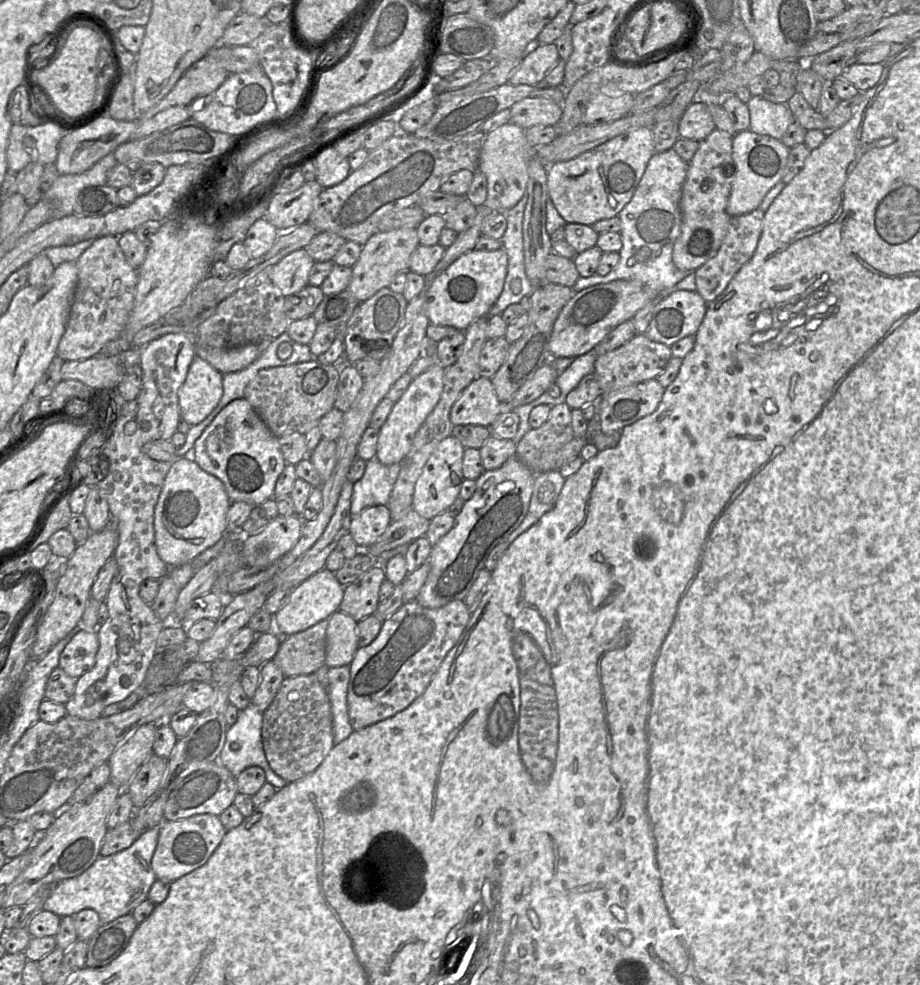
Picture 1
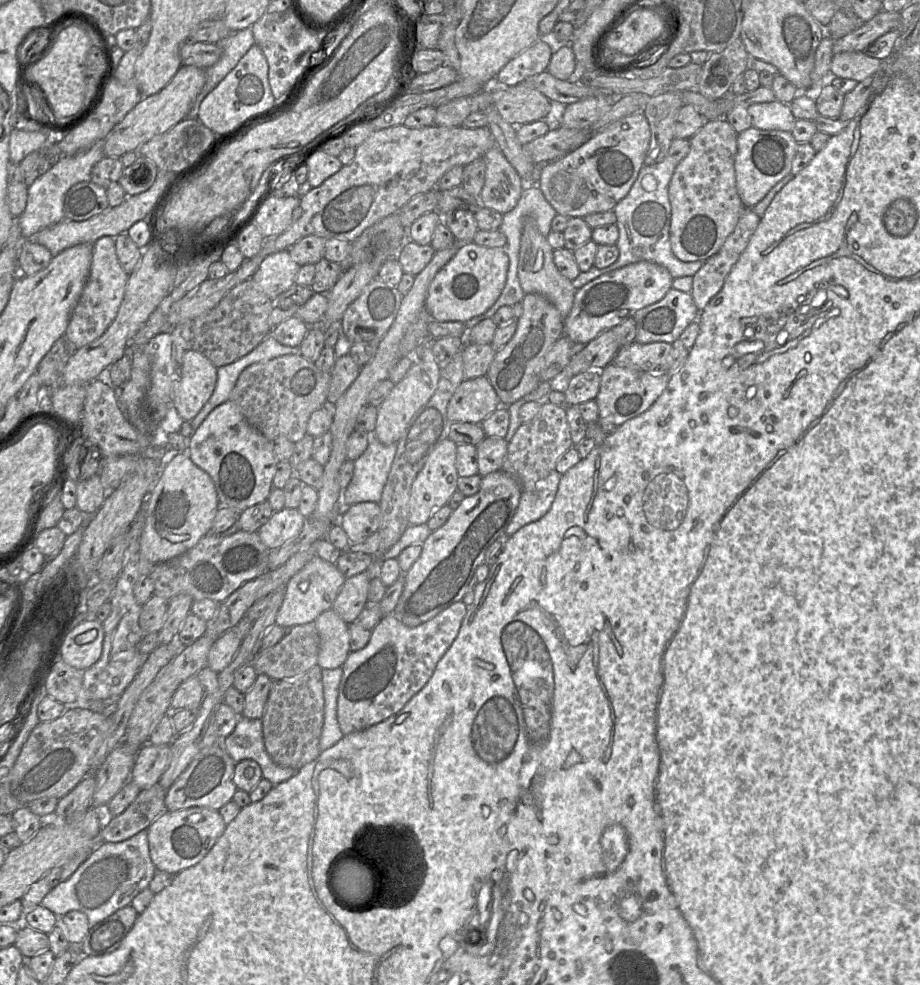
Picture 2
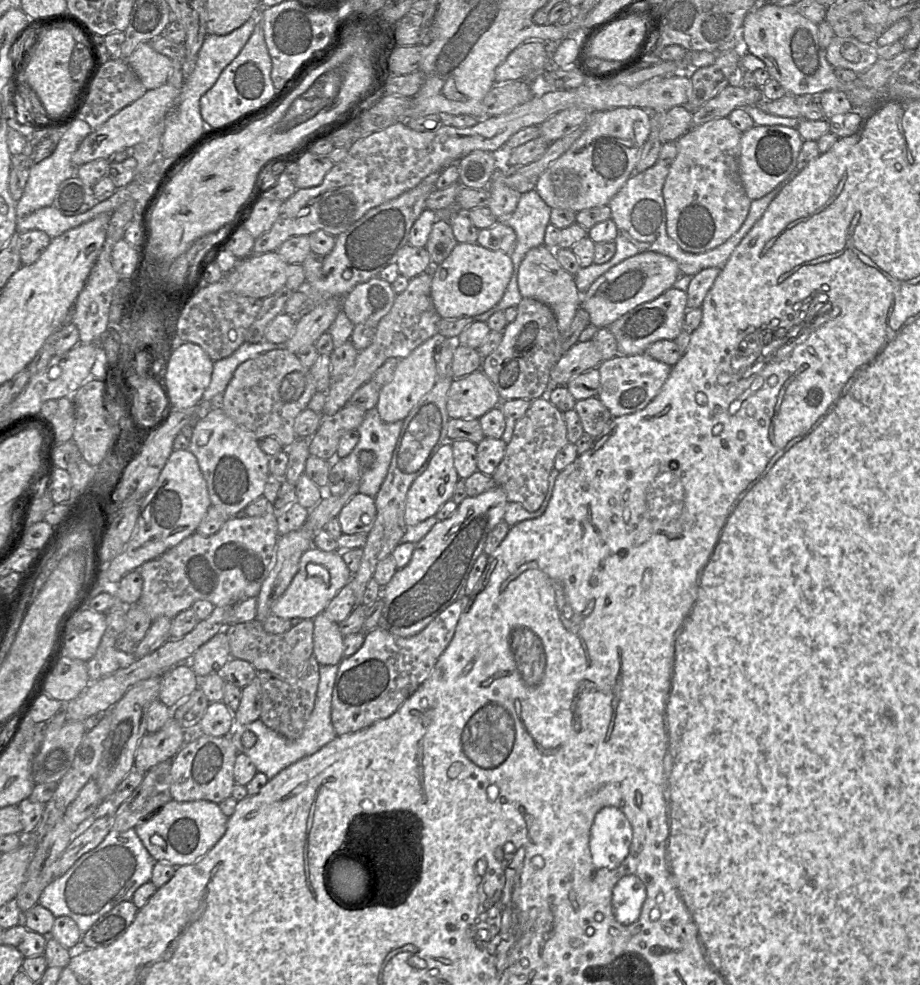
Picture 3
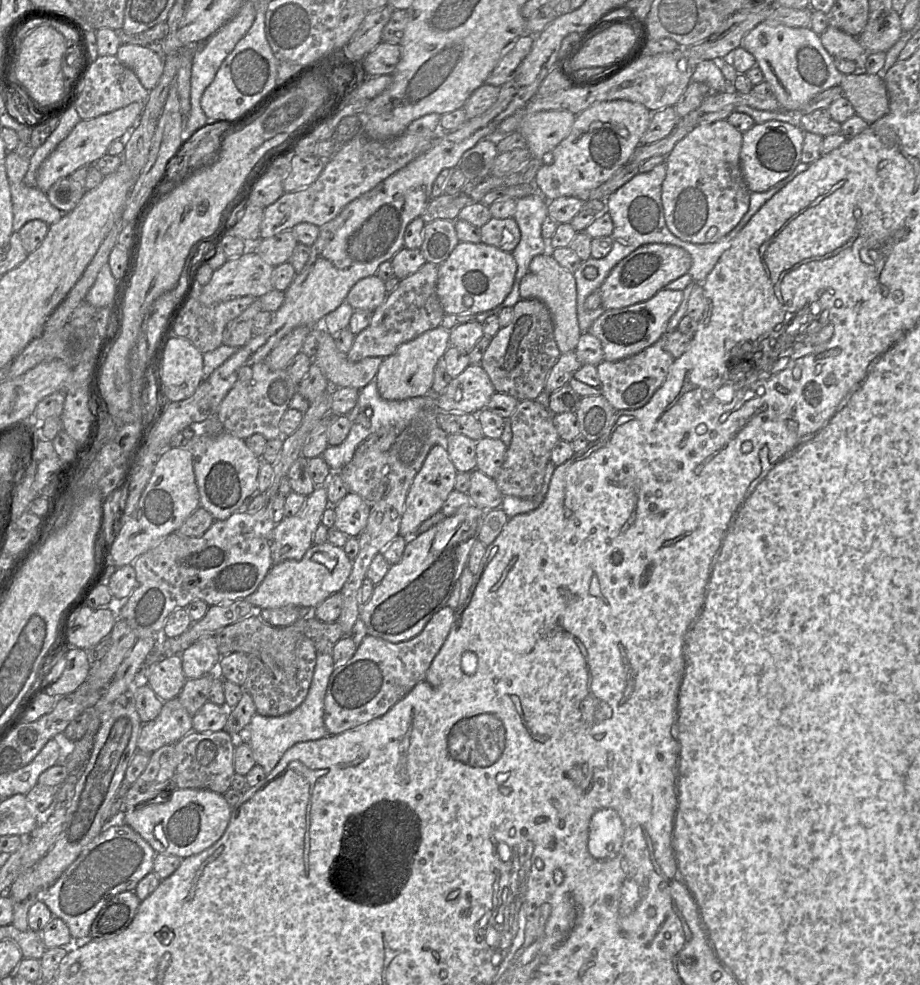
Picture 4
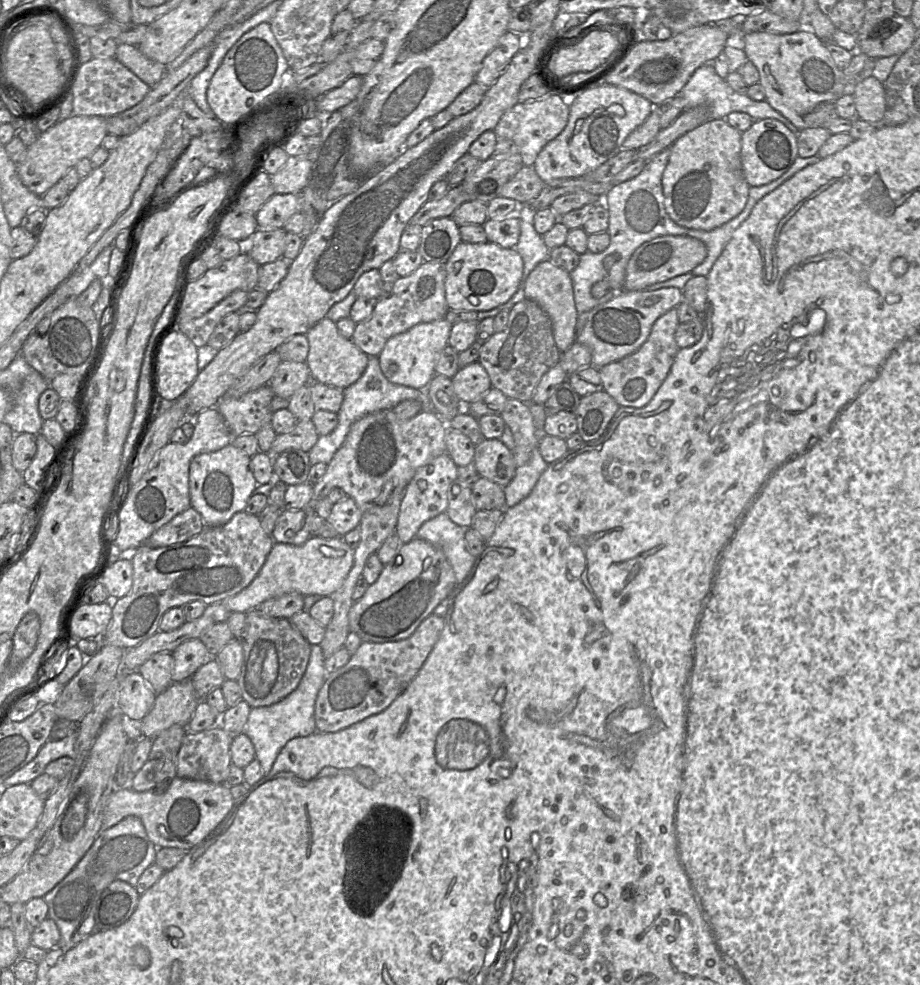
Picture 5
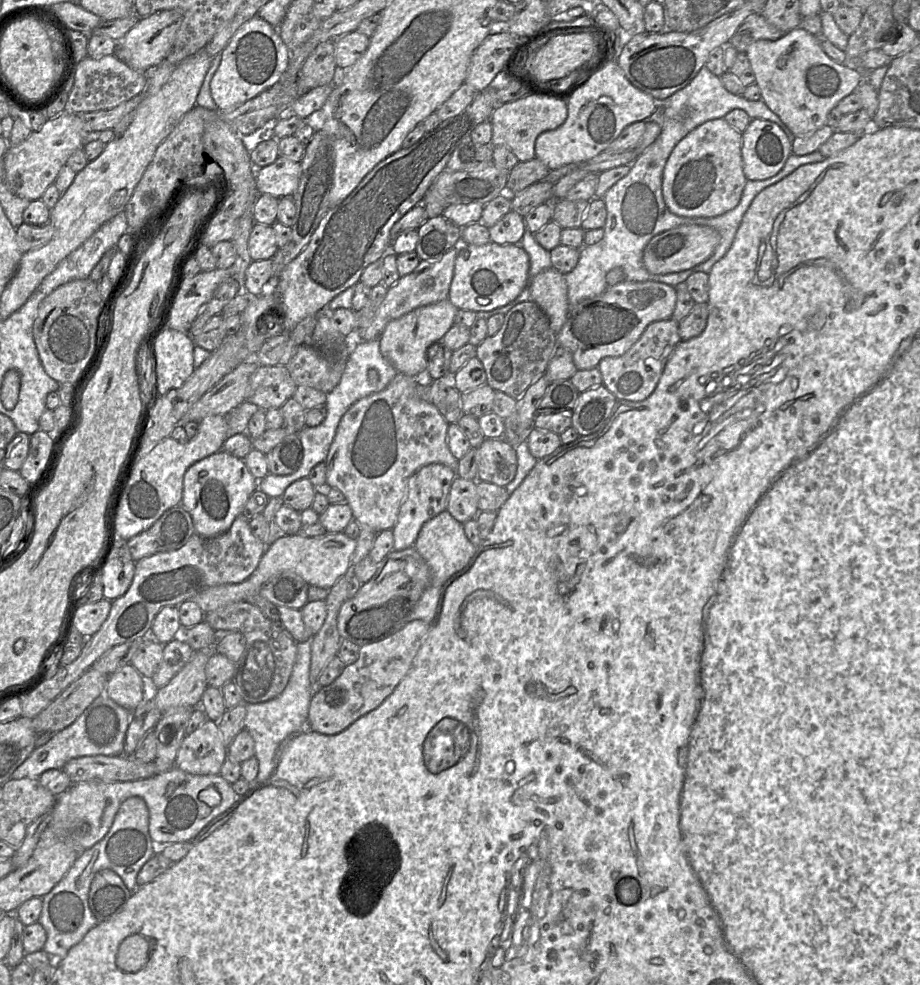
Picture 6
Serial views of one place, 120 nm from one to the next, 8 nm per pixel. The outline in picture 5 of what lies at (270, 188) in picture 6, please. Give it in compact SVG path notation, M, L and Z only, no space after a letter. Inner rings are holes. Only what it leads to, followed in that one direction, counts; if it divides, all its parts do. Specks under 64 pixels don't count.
M308 155L289 156L284 166L270 176L277 194L300 192L308 183L311 162Z

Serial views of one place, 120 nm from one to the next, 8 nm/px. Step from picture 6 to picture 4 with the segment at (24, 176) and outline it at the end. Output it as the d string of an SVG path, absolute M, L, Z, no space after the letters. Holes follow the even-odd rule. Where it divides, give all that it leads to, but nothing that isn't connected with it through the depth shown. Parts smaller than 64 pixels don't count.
M134 102L96 118L81 120L40 165L36 175L36 186L47 193L59 179L69 177L83 166L94 165L98 159L107 154L108 147L114 140L126 138L140 119L144 107L145 103Z

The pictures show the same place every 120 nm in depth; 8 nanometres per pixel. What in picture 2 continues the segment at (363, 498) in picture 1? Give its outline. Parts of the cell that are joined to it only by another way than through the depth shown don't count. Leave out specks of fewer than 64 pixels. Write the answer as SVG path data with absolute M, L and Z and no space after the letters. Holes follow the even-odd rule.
M374 432L369 433L367 449L358 459L352 460L353 476L343 491L345 507L366 501L379 503L397 452L397 443L383 444Z

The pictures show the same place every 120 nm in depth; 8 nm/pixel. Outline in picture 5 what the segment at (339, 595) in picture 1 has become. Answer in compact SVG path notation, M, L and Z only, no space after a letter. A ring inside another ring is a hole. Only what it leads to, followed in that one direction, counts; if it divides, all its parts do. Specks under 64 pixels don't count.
M310 536L302 545L274 542L266 561L253 581L239 593L221 602L231 612L245 612L264 601L289 592L303 596L330 596L344 582L354 563L354 551L341 537L331 539Z

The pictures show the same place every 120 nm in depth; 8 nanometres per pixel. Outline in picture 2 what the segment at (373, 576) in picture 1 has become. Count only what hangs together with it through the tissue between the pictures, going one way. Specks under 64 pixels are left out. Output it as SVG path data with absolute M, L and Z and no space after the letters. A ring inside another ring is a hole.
M367 572L345 580L332 609L347 623L354 623L366 603L371 579Z

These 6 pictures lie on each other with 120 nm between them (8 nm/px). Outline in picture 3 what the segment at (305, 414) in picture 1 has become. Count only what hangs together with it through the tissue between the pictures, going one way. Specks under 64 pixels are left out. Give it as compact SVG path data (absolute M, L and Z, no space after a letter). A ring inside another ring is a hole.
M275 349L238 366L221 396L221 408L240 427L254 433L257 439L275 437L284 447L297 439L295 418L307 408L316 392L310 369L300 363L297 355L286 349Z

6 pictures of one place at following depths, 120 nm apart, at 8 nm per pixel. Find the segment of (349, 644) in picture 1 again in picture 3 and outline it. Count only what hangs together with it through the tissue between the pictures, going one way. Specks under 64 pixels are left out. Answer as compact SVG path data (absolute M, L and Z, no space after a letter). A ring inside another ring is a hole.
M325 613L313 619L313 656L319 665L338 665L344 658L344 637L339 623L330 620Z

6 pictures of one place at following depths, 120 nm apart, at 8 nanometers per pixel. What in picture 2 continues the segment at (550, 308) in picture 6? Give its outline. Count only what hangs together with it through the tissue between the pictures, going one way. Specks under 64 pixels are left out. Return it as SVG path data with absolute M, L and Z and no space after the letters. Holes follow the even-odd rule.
M526 217L522 230L518 263L520 285L525 294L534 293L546 297L565 319L572 308L577 290L572 281L564 277L557 269L553 252L554 249L549 244L547 237L539 232L536 222L531 217Z

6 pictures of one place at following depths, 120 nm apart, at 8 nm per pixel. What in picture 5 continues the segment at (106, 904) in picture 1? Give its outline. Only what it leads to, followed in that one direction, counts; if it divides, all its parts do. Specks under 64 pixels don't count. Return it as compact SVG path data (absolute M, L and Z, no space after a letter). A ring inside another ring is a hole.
M127 816L114 826L102 830L94 840L90 849L50 892L43 896L48 906L48 918L52 919L60 932L57 947L67 951L95 932L94 905L102 891L114 880L127 882L135 887L141 874L154 863L157 848L149 840L142 821L136 816Z

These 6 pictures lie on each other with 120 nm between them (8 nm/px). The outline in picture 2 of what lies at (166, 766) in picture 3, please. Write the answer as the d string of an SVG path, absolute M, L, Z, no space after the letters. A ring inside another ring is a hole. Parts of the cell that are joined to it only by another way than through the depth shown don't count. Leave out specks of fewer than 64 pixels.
M159 783L141 790L134 802L120 815L113 817L101 830L101 842L125 841L147 830L166 811L167 790Z

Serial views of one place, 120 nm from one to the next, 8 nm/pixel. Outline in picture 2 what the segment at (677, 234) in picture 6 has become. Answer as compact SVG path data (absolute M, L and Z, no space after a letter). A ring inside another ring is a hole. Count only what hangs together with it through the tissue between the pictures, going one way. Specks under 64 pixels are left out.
M640 261L588 282L575 293L572 308L564 319L564 335L573 343L589 343L599 334L619 325L627 318L633 317L640 309L660 301L672 288L673 280L674 278L665 267L649 261Z

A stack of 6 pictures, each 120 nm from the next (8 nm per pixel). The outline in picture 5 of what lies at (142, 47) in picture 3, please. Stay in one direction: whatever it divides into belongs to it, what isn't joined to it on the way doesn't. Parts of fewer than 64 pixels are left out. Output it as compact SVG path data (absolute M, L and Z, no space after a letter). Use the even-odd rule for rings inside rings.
M117 45L115 58L148 86L157 84L165 74L165 65L146 57L137 46Z

